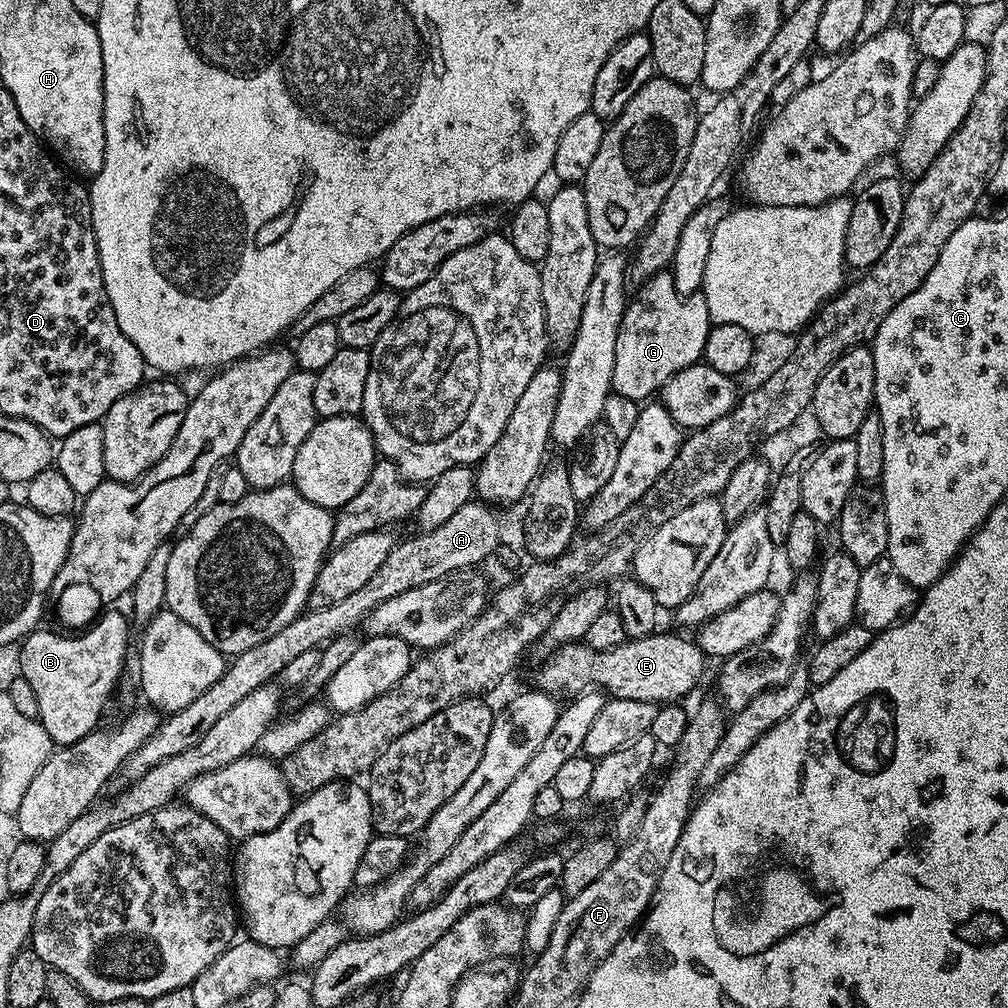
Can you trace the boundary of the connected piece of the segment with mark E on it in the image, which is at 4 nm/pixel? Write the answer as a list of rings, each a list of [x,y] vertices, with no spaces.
[[[657,630],[651,636],[637,640],[625,640],[622,646],[614,646],[605,652],[596,652],[583,642],[562,644],[556,653],[540,668],[539,691],[553,698],[571,698],[592,689],[603,690],[617,700],[652,702],[659,706],[680,702],[687,692],[696,688],[704,676],[704,651],[695,639],[675,636],[672,632]]]

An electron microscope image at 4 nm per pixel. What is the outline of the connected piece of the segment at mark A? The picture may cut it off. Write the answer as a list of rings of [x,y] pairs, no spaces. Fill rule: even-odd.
[[[473,498],[466,506],[462,506],[462,510],[454,513],[447,522],[442,522],[442,526],[438,526],[429,532],[417,531],[415,533],[416,536],[402,541],[401,544],[400,541],[393,543],[392,548],[386,554],[386,562],[382,562],[382,566],[378,566],[378,571],[375,572],[374,578],[370,578],[370,582],[366,582],[356,593],[342,598],[342,602],[334,602],[334,606],[324,606],[301,612],[300,615],[294,618],[294,622],[290,622],[290,626],[282,626],[282,630],[278,630],[278,634],[274,634],[274,638],[266,638],[266,642],[258,642],[258,646],[250,646],[250,650],[231,657],[230,663],[225,667],[222,678],[218,678],[218,682],[214,682],[214,686],[210,686],[210,690],[202,690],[202,694],[198,694],[198,698],[194,698],[194,702],[182,706],[182,710],[167,713],[161,719],[158,730],[134,754],[130,754],[130,758],[126,758],[126,762],[114,777],[114,784],[117,784],[117,789],[123,790],[127,788],[128,785],[133,784],[138,778],[142,778],[142,774],[146,774],[151,768],[158,766],[158,762],[166,762],[166,758],[174,758],[174,754],[182,754],[182,750],[190,750],[190,746],[198,746],[198,742],[202,742],[202,737],[228,713],[230,706],[236,705],[237,702],[242,702],[242,698],[246,698],[246,694],[250,694],[250,690],[258,690],[258,686],[273,683],[282,668],[289,665],[294,658],[298,657],[298,654],[303,654],[306,650],[320,648],[327,644],[328,641],[336,640],[340,636],[349,635],[349,632],[352,630],[350,628],[354,627],[359,620],[361,623],[368,616],[370,610],[374,610],[374,606],[386,602],[386,598],[398,598],[398,594],[406,594],[406,590],[414,590],[415,588],[426,586],[426,582],[442,580],[454,572],[463,572],[466,568],[480,566],[480,563],[491,552],[493,555],[501,546],[499,520],[500,516],[495,507]]]

